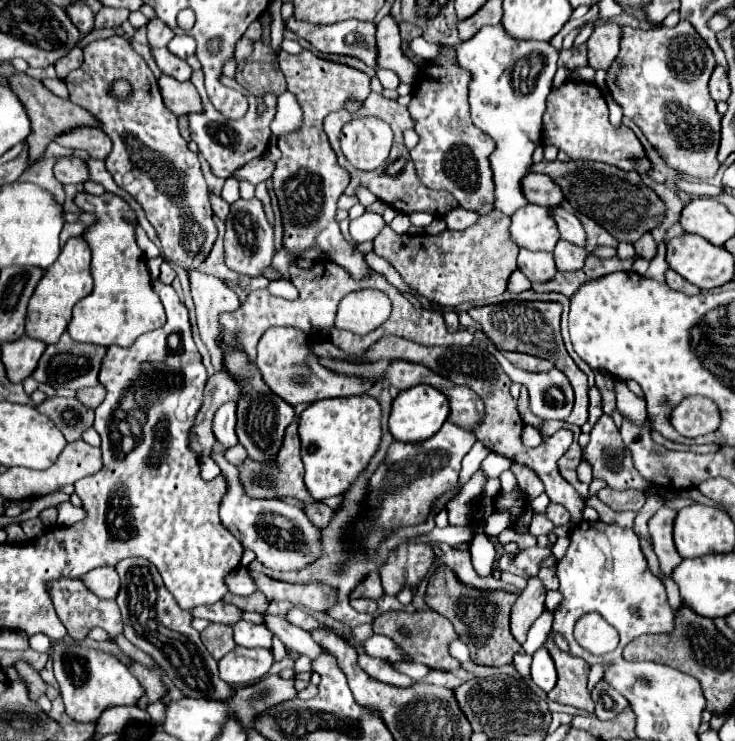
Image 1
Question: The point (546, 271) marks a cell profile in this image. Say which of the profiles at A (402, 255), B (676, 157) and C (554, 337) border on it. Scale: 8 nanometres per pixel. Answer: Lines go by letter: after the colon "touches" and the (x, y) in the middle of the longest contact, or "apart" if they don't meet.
A: touches (516, 259)
B: apart
C: apart

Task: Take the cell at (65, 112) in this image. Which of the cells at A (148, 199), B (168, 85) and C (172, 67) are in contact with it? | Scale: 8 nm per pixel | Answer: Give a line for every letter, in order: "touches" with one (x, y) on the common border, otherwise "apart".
A: touches (88, 111)
B: apart
C: apart

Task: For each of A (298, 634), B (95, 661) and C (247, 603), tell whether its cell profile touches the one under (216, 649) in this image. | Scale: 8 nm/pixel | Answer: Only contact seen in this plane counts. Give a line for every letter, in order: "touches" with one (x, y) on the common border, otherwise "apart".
A: apart
B: apart
C: apart

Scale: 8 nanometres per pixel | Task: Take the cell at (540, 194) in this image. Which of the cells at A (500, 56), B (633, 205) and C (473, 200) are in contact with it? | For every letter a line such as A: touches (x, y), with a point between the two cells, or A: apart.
A: touches (522, 188)
B: touches (553, 180)
C: apart

